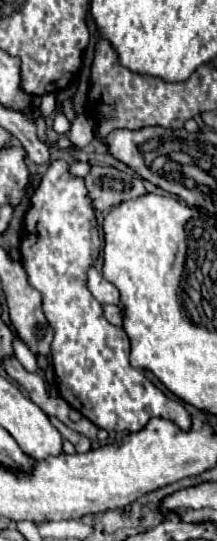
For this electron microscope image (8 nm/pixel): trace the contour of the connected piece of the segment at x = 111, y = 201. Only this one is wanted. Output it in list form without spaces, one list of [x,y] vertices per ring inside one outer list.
[[[93,166],[91,172],[85,176],[85,184],[89,190],[91,204],[97,212],[107,212],[115,204],[133,200],[147,192],[141,178],[105,166]]]

